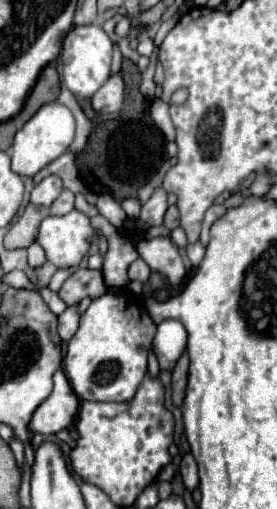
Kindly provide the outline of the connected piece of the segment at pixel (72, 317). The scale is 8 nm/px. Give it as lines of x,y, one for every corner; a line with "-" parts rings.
68,307
60,317
58,317
58,335
64,343
68,343
72,339
72,335
76,333
78,329
78,321
80,321
80,315
78,315
78,307

